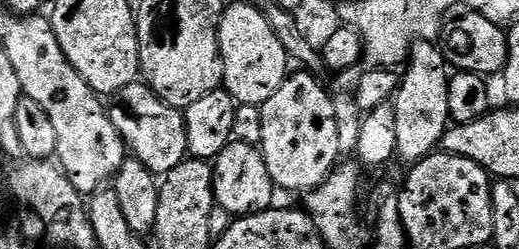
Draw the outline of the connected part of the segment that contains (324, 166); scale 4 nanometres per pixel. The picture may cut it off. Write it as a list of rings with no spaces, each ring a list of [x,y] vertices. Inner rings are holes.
[[[311,72],[292,73],[261,107],[261,149],[269,176],[280,191],[318,188],[339,158],[339,114],[327,90]]]

